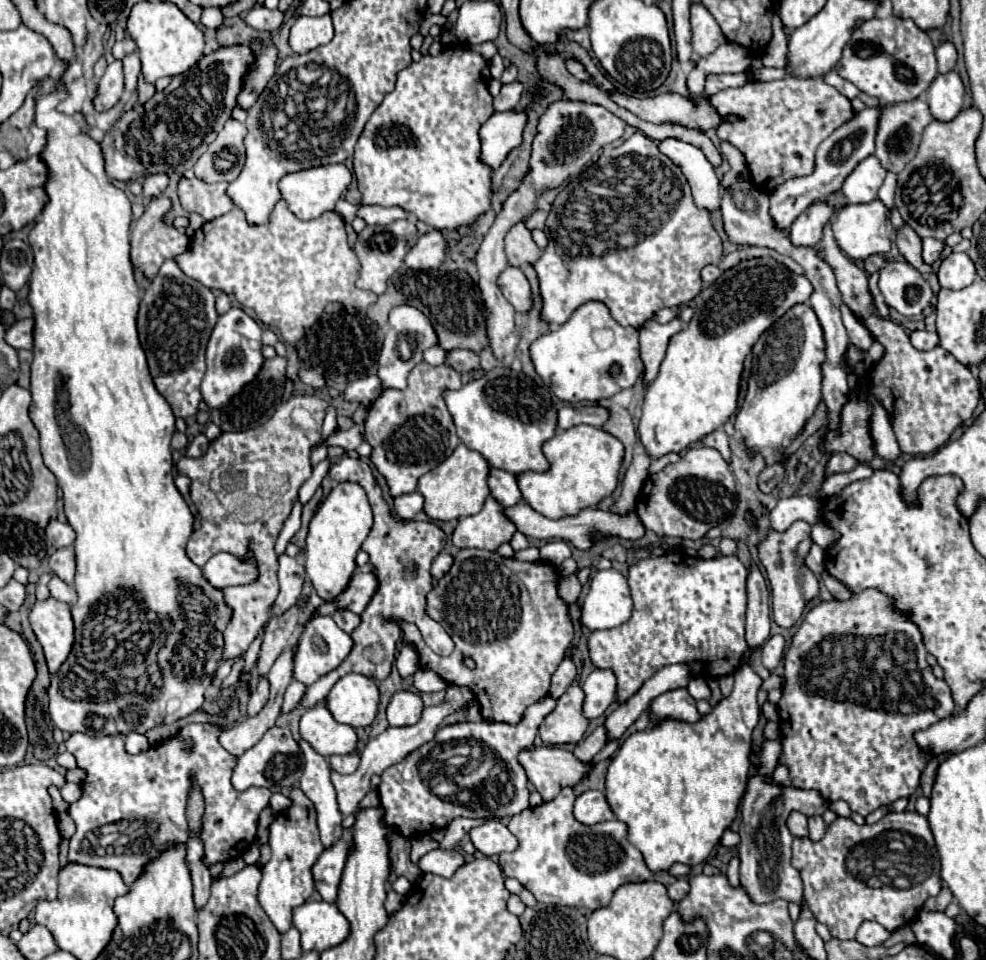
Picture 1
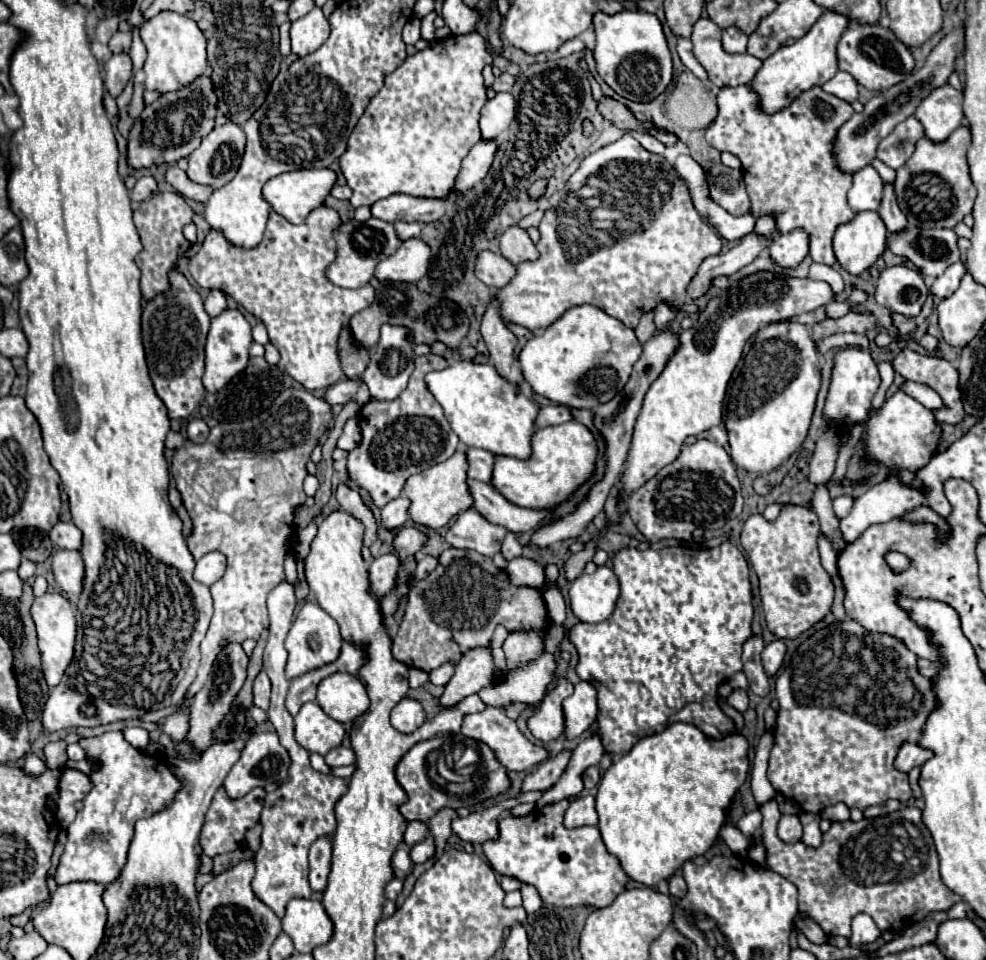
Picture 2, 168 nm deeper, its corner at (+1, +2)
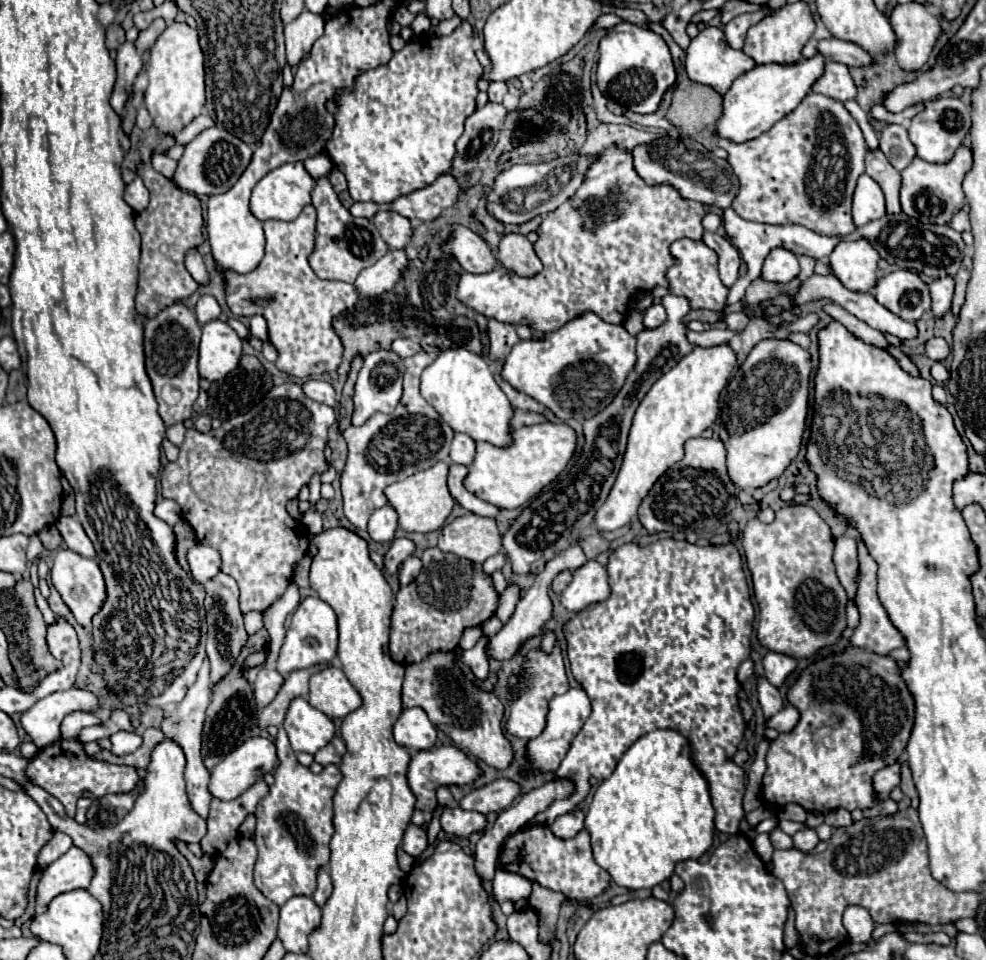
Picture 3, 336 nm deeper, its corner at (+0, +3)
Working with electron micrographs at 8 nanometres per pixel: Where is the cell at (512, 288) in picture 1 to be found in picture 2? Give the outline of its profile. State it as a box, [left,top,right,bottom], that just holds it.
[475,251,515,289]

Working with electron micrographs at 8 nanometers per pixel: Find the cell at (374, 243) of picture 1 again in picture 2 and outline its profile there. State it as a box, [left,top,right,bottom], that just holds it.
[325,217,401,289]

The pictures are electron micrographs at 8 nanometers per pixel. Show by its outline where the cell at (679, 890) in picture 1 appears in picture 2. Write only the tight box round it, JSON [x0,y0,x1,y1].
[669,875,687,897]

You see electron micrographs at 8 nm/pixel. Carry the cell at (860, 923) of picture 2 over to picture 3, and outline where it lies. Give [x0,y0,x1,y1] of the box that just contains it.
[844,906,874,942]

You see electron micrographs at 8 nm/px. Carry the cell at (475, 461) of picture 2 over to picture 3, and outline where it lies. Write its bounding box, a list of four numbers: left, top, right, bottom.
[450,434,476,466]

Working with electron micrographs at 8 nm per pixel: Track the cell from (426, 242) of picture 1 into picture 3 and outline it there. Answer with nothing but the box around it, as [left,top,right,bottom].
[354,250,410,296]

